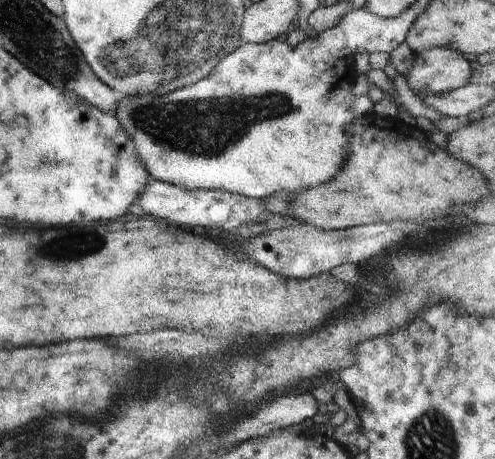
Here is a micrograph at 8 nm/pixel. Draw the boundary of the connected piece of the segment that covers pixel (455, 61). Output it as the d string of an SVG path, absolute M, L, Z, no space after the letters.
M431 47L414 55L412 66L404 76L417 95L442 96L470 82L470 62L459 51Z

